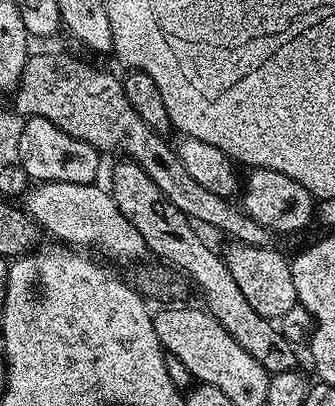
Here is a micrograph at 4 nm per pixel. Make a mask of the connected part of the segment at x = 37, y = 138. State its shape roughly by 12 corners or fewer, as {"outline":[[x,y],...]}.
{"outline":[[29,116],[18,163],[38,183],[94,183],[100,153]]}

